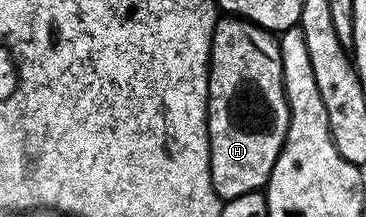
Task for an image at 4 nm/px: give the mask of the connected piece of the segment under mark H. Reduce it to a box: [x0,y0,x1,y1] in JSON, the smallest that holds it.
[206,18,290,201]

